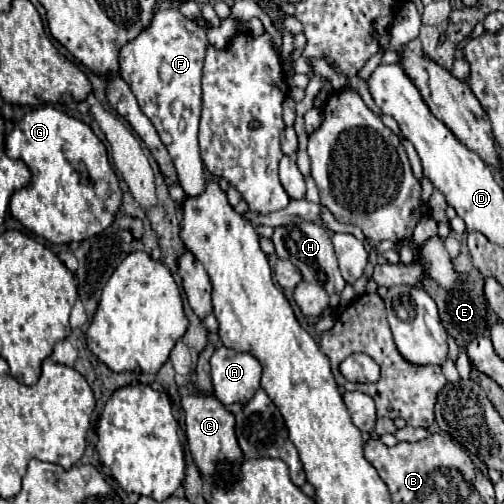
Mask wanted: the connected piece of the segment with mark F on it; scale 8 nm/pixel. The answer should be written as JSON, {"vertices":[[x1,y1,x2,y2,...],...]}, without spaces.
{"vertices":[[161,6,155,12,155,20,147,32,141,32,135,40,121,48,119,64,121,76,135,94,139,108,153,122,167,146,169,156,177,168,181,188,189,198,197,198,205,192,207,178,199,156,197,128,201,114,201,68,203,68,203,48,209,40,205,32,185,18,173,6]]}

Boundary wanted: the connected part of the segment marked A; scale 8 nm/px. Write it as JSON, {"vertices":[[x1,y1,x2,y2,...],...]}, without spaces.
{"vertices":[[225,346,215,348,211,356,211,380,213,380,213,394,227,406,233,402,247,404,251,396,259,390,261,380,261,364,247,352,235,352]]}

